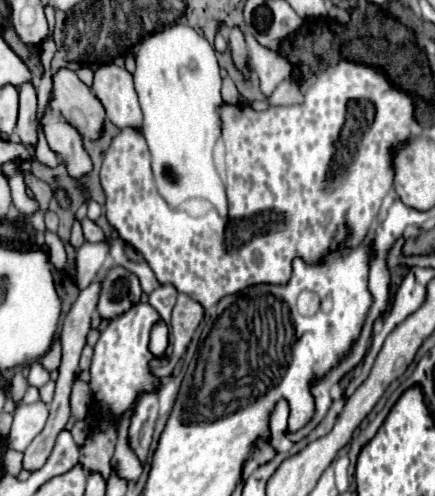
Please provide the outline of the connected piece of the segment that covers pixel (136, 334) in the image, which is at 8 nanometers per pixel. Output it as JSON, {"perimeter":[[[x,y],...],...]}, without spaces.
{"perimeter":[[[138,302],[128,312],[114,318],[100,334],[90,366],[90,386],[94,390],[94,400],[102,406],[96,414],[104,420],[120,420],[122,412],[134,406],[134,398],[140,390],[154,392],[160,388],[160,382],[148,372],[148,362],[152,360],[148,352],[148,332],[156,320],[160,320],[158,312],[148,302]]]}

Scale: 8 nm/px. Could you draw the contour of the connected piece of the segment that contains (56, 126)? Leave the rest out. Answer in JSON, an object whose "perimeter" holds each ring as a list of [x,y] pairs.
{"perimeter":[[[46,112],[40,118],[42,132],[48,140],[48,146],[66,158],[66,166],[70,176],[82,176],[92,170],[92,162],[82,146],[82,136],[76,128],[72,128],[64,118]]]}

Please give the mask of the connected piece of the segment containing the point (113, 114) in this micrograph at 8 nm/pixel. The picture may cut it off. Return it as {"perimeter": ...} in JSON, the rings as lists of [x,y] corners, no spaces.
{"perimeter":[[[102,64],[94,72],[92,92],[106,108],[106,116],[112,124],[116,124],[118,128],[142,126],[142,110],[132,76],[126,72],[126,68],[120,68],[116,64]]]}

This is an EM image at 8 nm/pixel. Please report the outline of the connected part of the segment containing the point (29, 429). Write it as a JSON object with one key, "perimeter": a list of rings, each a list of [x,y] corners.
{"perimeter":[[[36,402],[36,404],[20,404],[14,412],[14,422],[8,434],[10,446],[14,450],[24,452],[28,444],[44,430],[44,424],[48,420],[48,404]]]}

